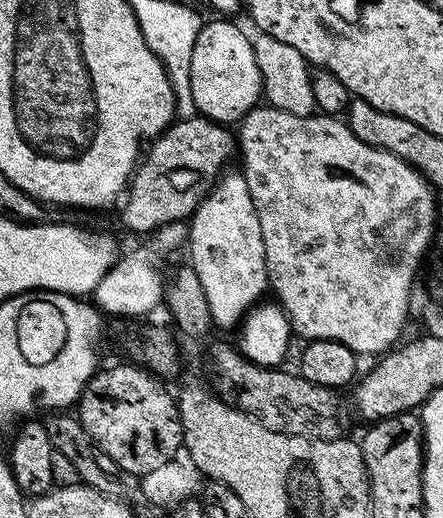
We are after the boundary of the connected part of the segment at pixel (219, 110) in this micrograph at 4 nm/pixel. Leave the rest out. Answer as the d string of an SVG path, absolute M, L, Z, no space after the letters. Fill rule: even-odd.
M214 17L214 20L203 22L200 33L196 37L196 45L192 45L192 101L194 110L205 119L211 119L223 125L234 125L256 106L263 98L260 65L256 65L256 53L251 36L246 36L240 28L226 17Z

